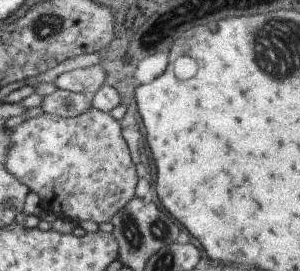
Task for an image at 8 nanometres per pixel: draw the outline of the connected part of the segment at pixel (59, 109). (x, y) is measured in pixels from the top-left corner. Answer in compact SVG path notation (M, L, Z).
M58 89L43 97L43 104L40 108L45 113L60 117L74 117L87 112L92 107L90 100L84 94L72 93L63 89Z

